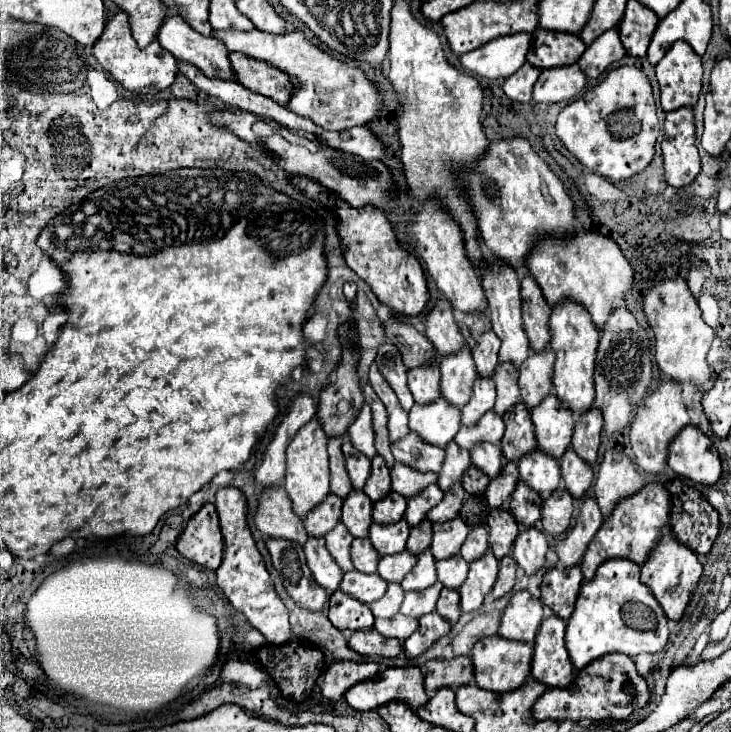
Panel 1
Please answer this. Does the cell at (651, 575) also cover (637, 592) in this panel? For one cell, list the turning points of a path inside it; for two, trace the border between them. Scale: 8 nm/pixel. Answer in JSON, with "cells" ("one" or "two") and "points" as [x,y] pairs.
{"cells":"two","points":[[641,565],[641,581],[650,588],[654,598],[658,600],[660,606],[664,609],[669,621]]}

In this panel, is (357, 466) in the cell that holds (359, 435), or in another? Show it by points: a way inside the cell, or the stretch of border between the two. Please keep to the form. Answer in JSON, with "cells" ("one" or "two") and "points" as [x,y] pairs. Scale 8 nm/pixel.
{"cells":"two","points":[[345,438],[349,439],[349,441],[360,452],[362,452],[362,454],[365,454],[369,459],[371,459]]}

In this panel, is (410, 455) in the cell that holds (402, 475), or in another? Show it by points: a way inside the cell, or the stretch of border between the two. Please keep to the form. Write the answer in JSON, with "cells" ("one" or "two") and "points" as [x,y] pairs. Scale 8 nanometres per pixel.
{"cells":"two","points":[[395,462],[402,463],[406,466],[414,467],[416,470],[420,470],[420,472],[423,473],[436,473],[437,475]]}

